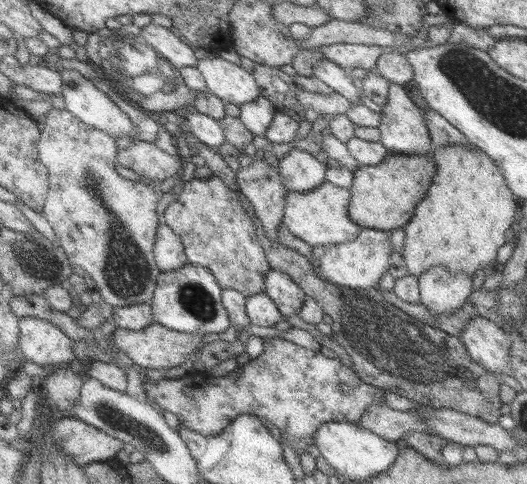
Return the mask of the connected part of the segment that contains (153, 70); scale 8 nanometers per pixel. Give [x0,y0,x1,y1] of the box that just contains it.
[86,26,226,121]

